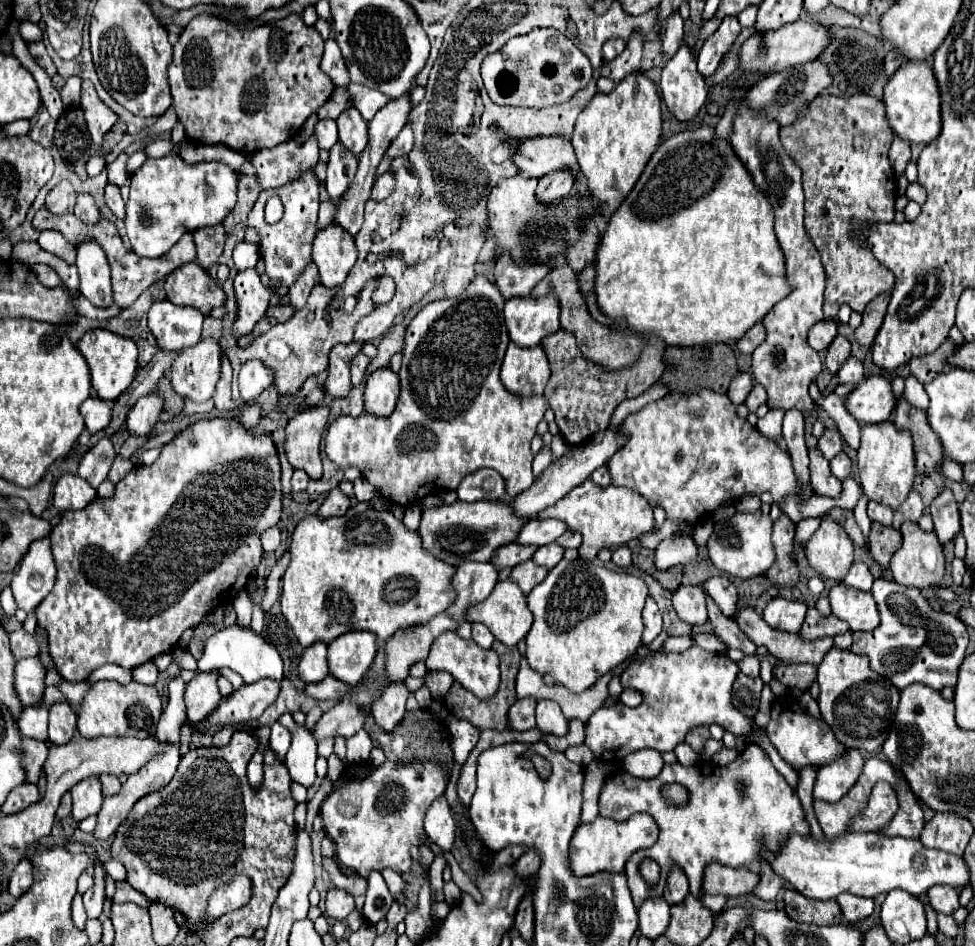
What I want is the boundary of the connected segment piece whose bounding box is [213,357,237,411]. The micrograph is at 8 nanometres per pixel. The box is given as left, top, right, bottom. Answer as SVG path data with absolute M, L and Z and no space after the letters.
M223 357L223 371L213 393L213 401L219 411L233 411L237 407L237 403L231 399L231 363L227 357Z

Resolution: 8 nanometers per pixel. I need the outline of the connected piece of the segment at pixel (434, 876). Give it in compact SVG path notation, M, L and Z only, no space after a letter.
M435 855L435 861L431 865L431 889L433 891L443 891L443 871L449 867L447 859L443 855Z

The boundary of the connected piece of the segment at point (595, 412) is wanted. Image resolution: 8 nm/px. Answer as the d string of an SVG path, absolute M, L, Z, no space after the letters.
M561 329L543 339L541 345L543 345L549 365L551 365L551 377L547 381L543 395L549 401L551 409L555 411L555 423L559 425L559 431L569 445L583 443L593 433L607 429L615 407L623 399L641 395L645 389L649 389L653 383L657 383L661 379L663 369L665 369L663 353L665 353L667 345L663 343L663 339L659 339L655 335L643 335L643 337L645 337L647 345L643 347L637 363L633 363L631 367L625 367L621 371L609 371L609 369L585 359L575 343L575 337L569 331Z

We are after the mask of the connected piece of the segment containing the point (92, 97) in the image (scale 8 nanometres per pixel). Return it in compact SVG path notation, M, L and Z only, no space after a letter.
M83 81L81 85L81 109L95 145L101 145L101 137L109 133L109 127L113 127L117 115L99 99L93 83L89 81Z

